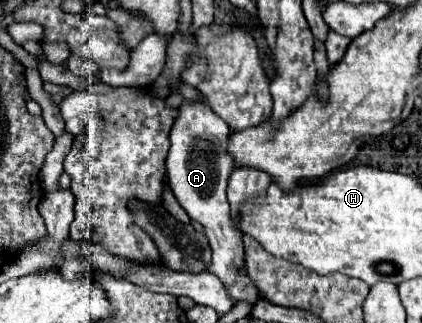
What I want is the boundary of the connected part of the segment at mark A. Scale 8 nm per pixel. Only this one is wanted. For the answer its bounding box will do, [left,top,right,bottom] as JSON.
[165,102,261,306]

